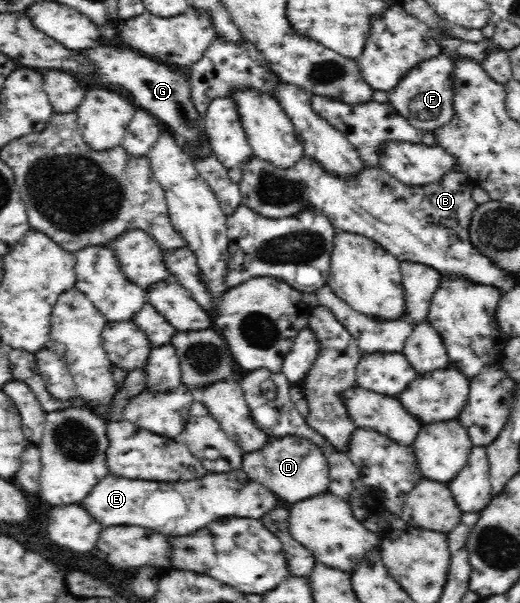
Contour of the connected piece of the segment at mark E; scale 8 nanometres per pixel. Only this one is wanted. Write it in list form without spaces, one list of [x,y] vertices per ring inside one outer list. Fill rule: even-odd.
[[[243,470],[227,473],[207,472],[201,479],[181,483],[155,483],[141,479],[121,479],[107,475],[91,495],[82,499],[81,507],[101,525],[139,525],[165,535],[189,535],[203,529],[219,517],[253,517],[259,519],[279,505],[275,493],[249,479]]]

